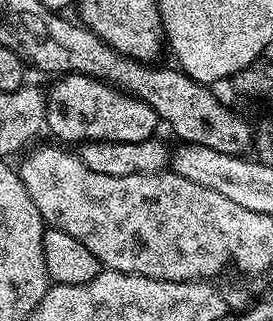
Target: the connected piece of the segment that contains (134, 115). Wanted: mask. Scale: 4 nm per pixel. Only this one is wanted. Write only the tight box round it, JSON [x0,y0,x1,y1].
[45,74,161,146]

